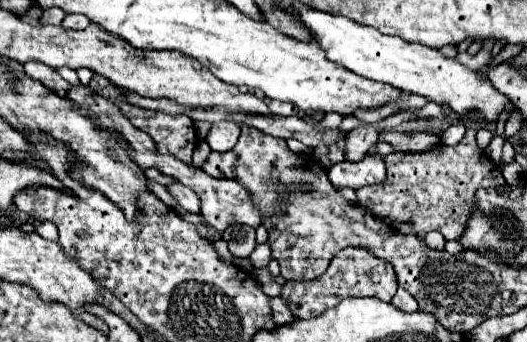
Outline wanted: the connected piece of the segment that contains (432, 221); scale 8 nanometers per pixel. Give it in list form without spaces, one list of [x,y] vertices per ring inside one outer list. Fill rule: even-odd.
[[[467,129],[465,137],[461,139],[459,145],[447,147],[447,145],[437,145],[429,151],[423,153],[389,153],[381,155],[381,159],[387,165],[387,177],[379,185],[369,185],[365,189],[357,191],[359,205],[365,209],[371,209],[379,219],[387,221],[393,229],[397,231],[413,231],[419,237],[423,237],[429,231],[439,231],[447,241],[459,241],[461,235],[465,233],[465,225],[477,205],[475,191],[479,187],[497,187],[505,185],[505,179],[501,177],[499,165],[495,165],[475,143],[475,129]]]

